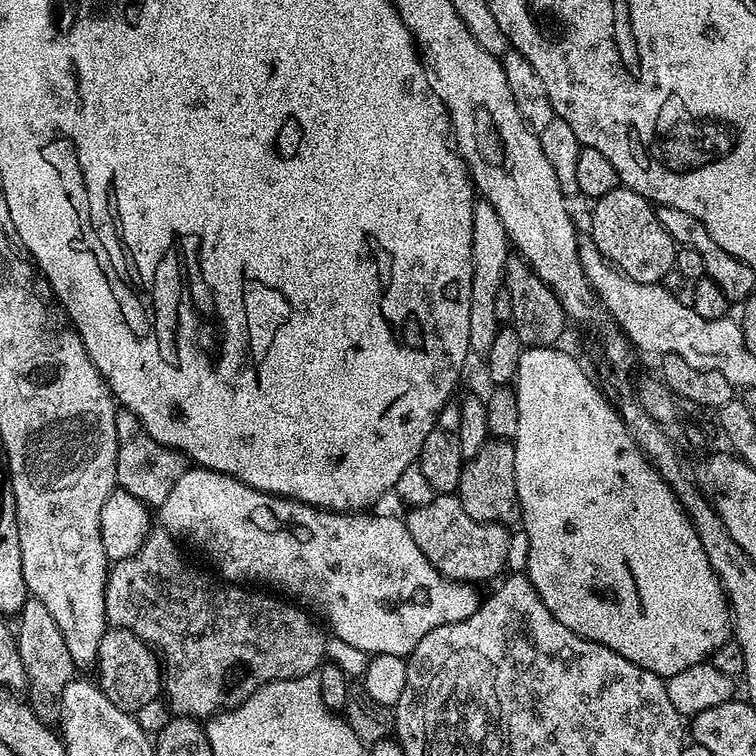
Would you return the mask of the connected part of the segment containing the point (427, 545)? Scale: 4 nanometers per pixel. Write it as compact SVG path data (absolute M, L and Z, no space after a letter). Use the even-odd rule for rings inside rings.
M436 494L431 498L433 500L418 505L406 516L408 533L410 538L414 538L414 546L418 546L430 566L437 568L447 580L495 581L505 571L504 563L507 562L508 551L512 548L508 541L509 529L503 524L474 522L474 518L470 518L466 510L462 510L459 495Z

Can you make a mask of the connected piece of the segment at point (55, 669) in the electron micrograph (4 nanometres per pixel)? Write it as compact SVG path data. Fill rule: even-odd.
M28 599L18 613L20 625L15 625L14 635L18 654L22 658L24 678L26 681L27 699L37 716L45 722L57 719L62 690L74 679L78 666L70 658L70 650L66 650L66 638L62 638L62 630L58 630L58 622L42 606L42 602Z

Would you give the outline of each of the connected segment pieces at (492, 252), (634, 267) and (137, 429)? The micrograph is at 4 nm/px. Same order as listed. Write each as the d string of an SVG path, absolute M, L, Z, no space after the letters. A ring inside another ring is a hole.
M483 198L474 203L474 230L472 231L472 285L470 286L470 328L468 347L473 353L487 354L494 342L498 325L494 318L494 298L498 290L504 287L504 267L510 255L510 241L506 230L502 226L502 218L498 218L498 210L490 206L490 202Z
M617 186L602 199L595 201L592 207L592 232L590 238L597 250L608 259L622 274L634 282L659 284L668 272L676 267L675 240L662 230L658 222L656 208L644 196L634 190Z
M123 410L116 414L118 434L118 462L116 463L116 483L119 491L134 494L143 504L158 506L170 494L174 482L182 478L186 471L186 458L173 448L162 446L142 426L142 422L132 412Z

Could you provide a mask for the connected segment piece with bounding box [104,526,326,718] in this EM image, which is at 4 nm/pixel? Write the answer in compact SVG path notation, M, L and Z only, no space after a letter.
M153 527L136 554L115 561L109 567L104 591L109 625L130 630L145 640L159 656L162 692L167 707L175 715L211 718L218 712L226 712L246 702L246 698L250 698L250 694L254 694L261 684L310 676L325 663L325 629L303 607L275 595L247 592L244 586L229 587L224 582L212 584L206 573L199 572L180 557L179 547L181 545L176 537L165 528Z

